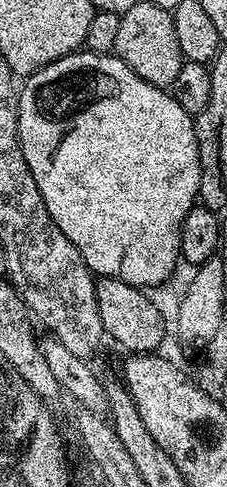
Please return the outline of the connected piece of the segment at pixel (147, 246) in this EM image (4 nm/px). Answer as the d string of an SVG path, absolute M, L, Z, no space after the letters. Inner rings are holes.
M80 49L26 76L24 83L27 84L24 87L22 84L18 92L21 149L24 150L26 164L29 165L29 170L37 181L37 188L41 191L45 206L49 209L49 214L56 221L58 228L77 247L81 257L84 258L85 265L96 276L108 275L140 289L152 289L151 287L157 286L158 283L165 282L174 273L175 266L180 266L181 225L192 207L196 206L201 185L201 161L195 136L195 120L192 115L185 109L181 109L181 105L175 100L170 90L137 77L137 73L133 73L133 69L129 69L129 65L125 65L125 61L121 61L114 53L98 55L92 51Z

